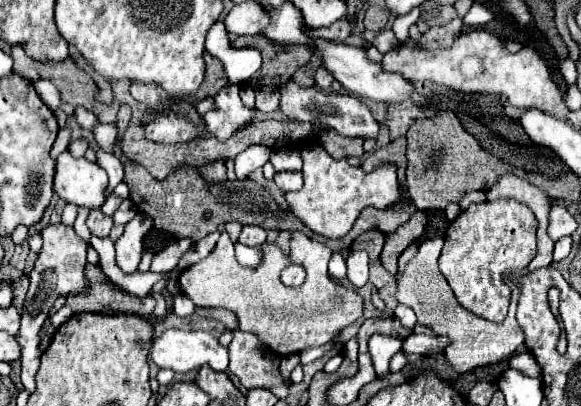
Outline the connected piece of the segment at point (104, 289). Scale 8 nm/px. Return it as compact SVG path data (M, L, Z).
M95 264L85 266L85 276L91 282L91 294L85 298L67 298L67 306L75 312L115 312L115 314L135 314L135 316L149 316L155 308L153 296L137 298L127 292L117 290L103 270Z

